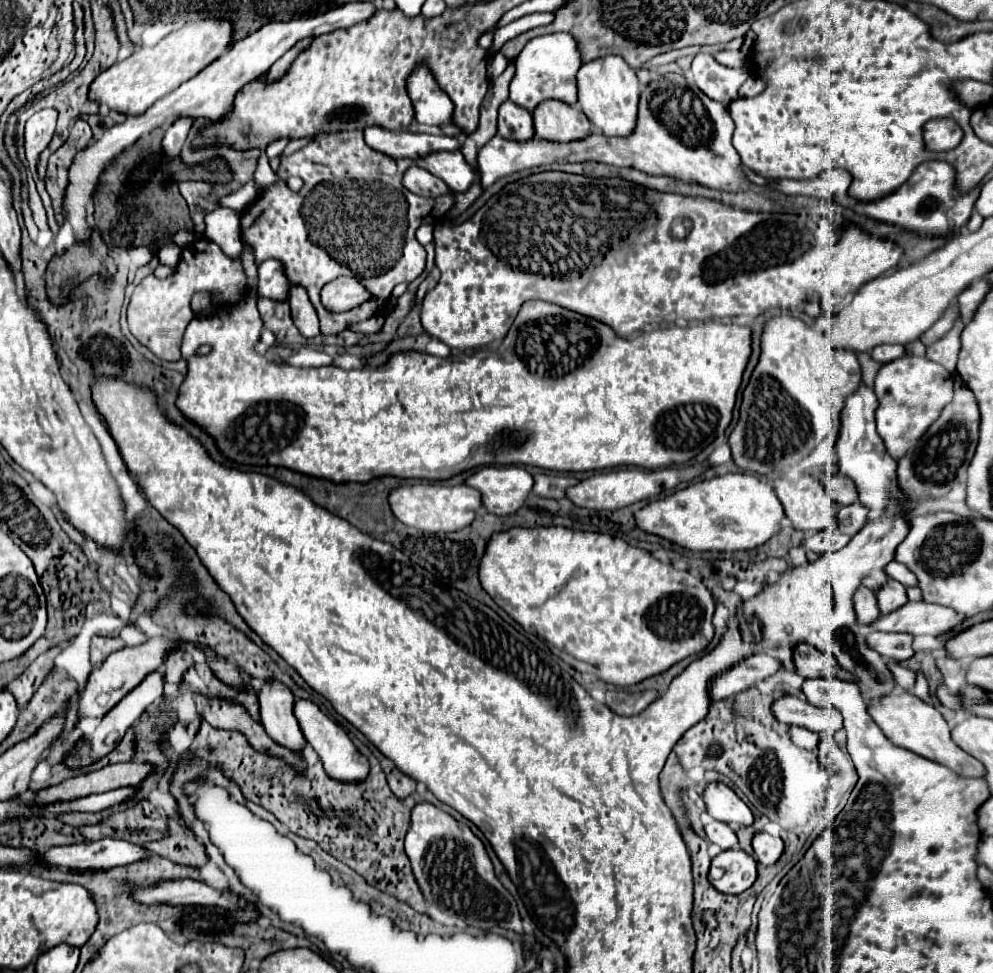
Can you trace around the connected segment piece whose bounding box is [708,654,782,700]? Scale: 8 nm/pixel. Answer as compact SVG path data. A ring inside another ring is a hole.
M752 654L742 658L738 664L716 676L708 688L708 694L712 700L724 700L728 696L734 696L746 688L750 688L754 682L768 678L780 668L780 660L770 658L766 654Z

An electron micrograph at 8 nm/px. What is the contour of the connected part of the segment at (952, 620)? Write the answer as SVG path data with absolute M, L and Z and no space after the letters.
M908 602L894 612L880 614L872 624L870 630L880 632L904 632L912 636L928 634L940 636L952 630L964 616L956 616L954 610L926 604L926 602Z

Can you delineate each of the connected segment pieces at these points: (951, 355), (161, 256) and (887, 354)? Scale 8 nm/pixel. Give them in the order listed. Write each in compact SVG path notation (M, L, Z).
M958 320L940 340L936 340L934 344L930 344L926 348L926 356L938 364L942 364L948 372L956 370L956 360L958 360L958 352L960 352L960 332L962 332L964 324L962 320Z
M162 246L162 250L158 252L158 262L162 266L170 266L174 268L174 264L178 264L178 256L180 256L180 248L178 246Z
M882 344L882 346L876 346L872 350L872 358L876 362L880 362L880 364L886 364L886 362L890 362L894 358L904 356L904 354L906 354L906 348L900 346L900 344Z

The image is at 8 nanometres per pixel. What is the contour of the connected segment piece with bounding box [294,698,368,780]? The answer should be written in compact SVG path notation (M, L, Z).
M298 698L296 704L294 704L294 716L300 724L300 730L304 732L304 738L308 740L308 744L312 744L312 748L320 756L320 760L324 764L324 770L330 778L364 780L368 776L368 760L356 750L352 740L348 738L348 734L334 720L330 720L314 702Z

